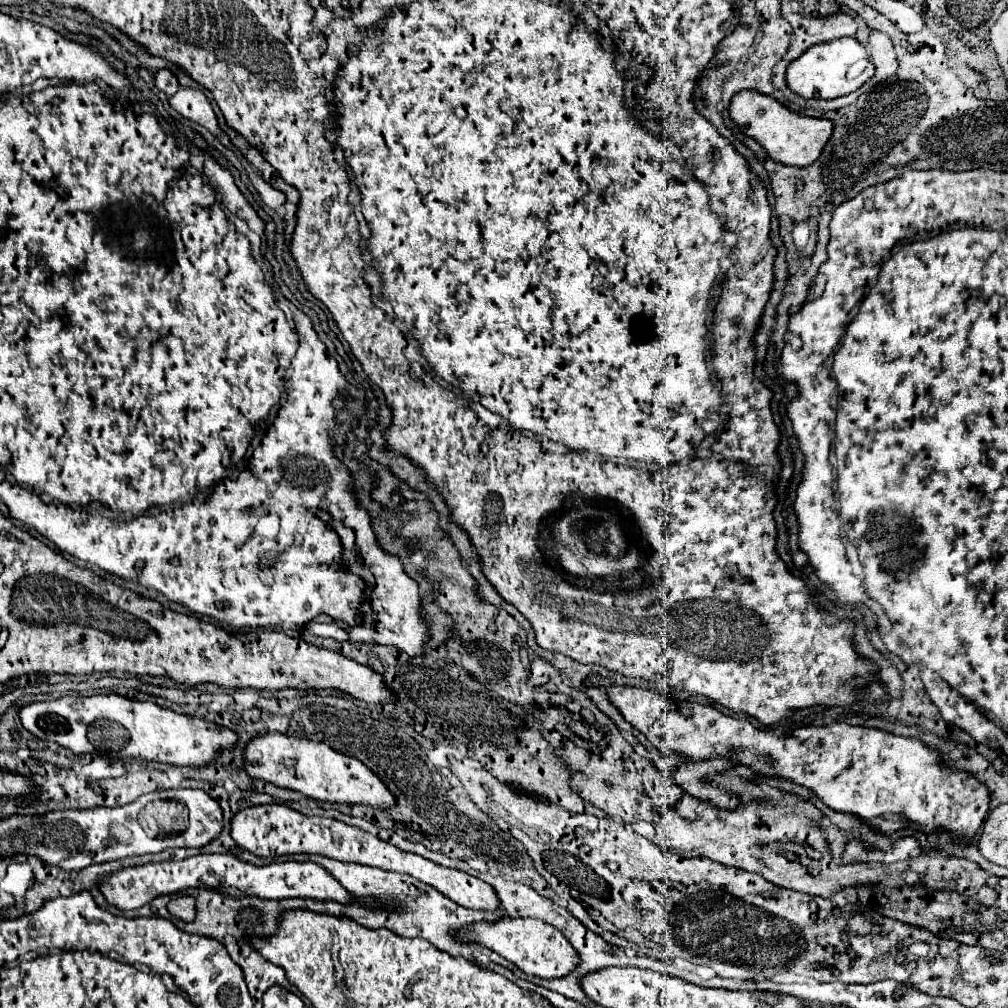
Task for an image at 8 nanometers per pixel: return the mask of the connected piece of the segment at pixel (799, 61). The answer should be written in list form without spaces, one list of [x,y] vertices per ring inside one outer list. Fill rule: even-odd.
[[[839,38],[833,42],[811,46],[809,50],[805,50],[805,54],[795,58],[787,66],[787,86],[801,98],[831,100],[857,90],[861,84],[865,84],[873,76],[873,72],[875,72],[875,66],[867,58],[867,50],[855,38]]]

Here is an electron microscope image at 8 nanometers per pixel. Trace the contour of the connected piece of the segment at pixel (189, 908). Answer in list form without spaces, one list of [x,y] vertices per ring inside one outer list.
[[[179,896],[179,898],[171,898],[167,904],[167,910],[171,912],[171,916],[183,920],[183,922],[191,922],[191,914],[193,914],[193,896]]]

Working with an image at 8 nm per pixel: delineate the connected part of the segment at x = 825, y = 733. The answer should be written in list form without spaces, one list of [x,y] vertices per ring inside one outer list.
[[[611,686],[607,694],[625,720],[643,732],[659,750],[667,754],[679,752],[693,760],[727,756],[749,766],[755,774],[789,778],[795,784],[811,788],[829,808],[857,814],[885,834],[899,828],[921,832],[943,828],[971,840],[987,816],[987,788],[965,772],[943,768],[939,754],[925,748],[919,740],[849,724],[833,724],[827,728],[803,726],[789,732],[781,732],[781,728],[759,730],[749,720],[725,716],[711,706],[671,702],[667,696],[651,690]]]

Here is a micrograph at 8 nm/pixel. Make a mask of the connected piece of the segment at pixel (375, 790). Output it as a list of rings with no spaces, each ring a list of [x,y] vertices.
[[[267,734],[249,742],[245,750],[245,770],[253,778],[261,778],[281,788],[301,792],[307,798],[339,804],[363,804],[375,810],[391,810],[397,800],[393,792],[357,758],[335,752],[323,742],[307,742],[303,738]]]

